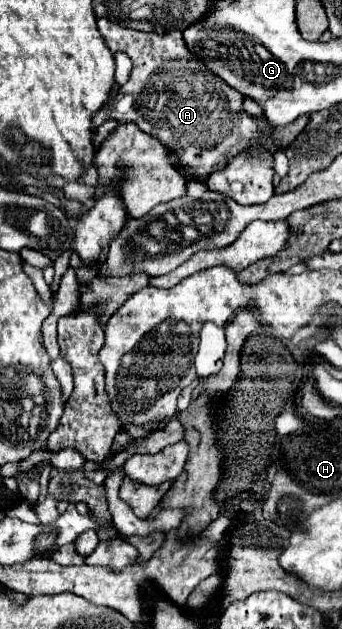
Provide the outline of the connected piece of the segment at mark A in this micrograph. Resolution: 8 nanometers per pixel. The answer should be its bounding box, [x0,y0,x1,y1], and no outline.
[94,19,280,177]

